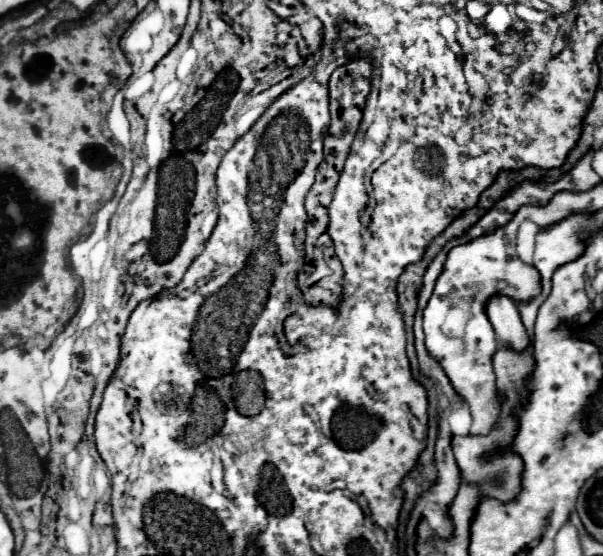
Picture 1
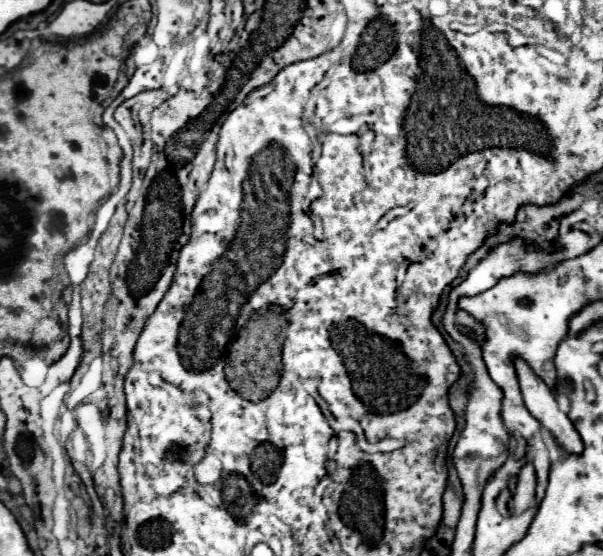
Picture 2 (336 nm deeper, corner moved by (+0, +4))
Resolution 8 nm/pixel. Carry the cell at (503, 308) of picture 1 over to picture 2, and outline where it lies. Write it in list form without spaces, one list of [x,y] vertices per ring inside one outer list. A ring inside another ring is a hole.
[[[516,359],[514,367],[516,367],[516,375],[520,381],[526,409],[544,425],[544,429],[552,433],[552,437],[564,451],[580,453],[582,439],[578,431],[574,429],[572,421],[568,419],[568,415],[558,409],[556,395],[552,393],[552,389],[548,389],[542,377],[532,373],[532,369],[528,367],[524,359]]]

